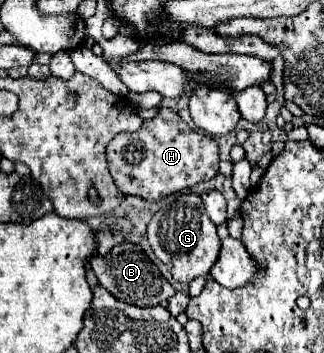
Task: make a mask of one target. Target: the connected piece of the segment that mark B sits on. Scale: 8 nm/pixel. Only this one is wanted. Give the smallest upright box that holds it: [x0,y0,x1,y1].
[89,242,175,306]

